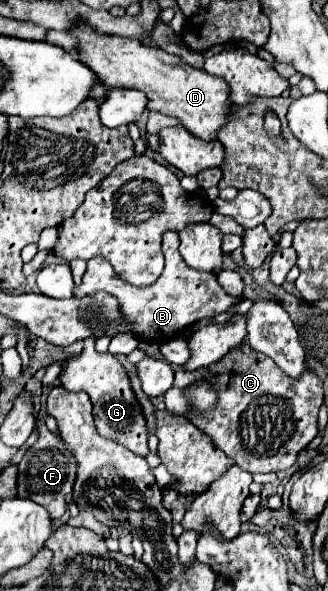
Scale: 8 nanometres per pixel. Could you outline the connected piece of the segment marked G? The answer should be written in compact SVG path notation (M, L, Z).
M93 336L85 338L83 343L83 352L63 364L63 374L59 376L59 384L71 392L87 392L89 394L89 398L93 402L95 428L103 438L129 448L133 454L147 456L149 454L147 420L145 420L143 410L135 398L131 380L129 380L123 364L111 352L105 352L105 354L95 352Z

